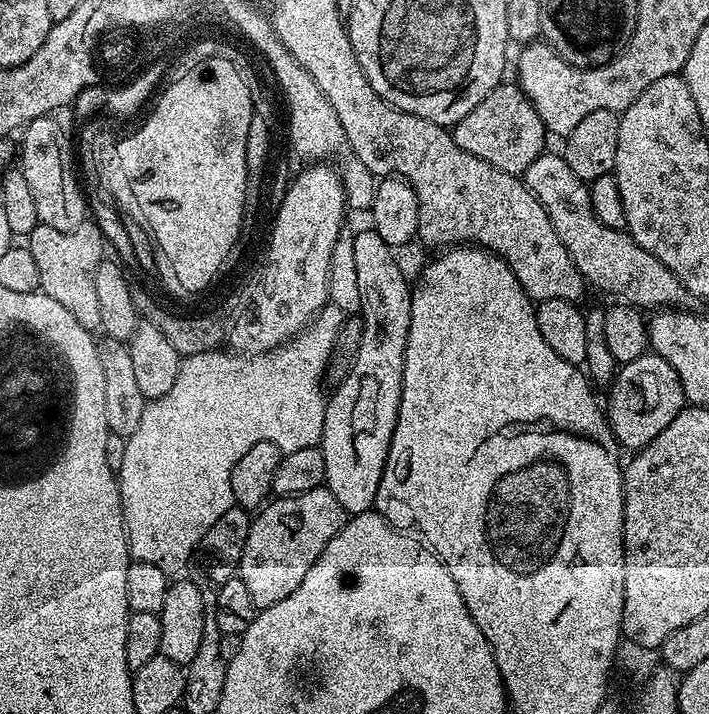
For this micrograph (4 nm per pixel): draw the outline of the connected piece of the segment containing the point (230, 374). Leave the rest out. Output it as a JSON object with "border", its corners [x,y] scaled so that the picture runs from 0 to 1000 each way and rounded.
{"border":[[[464,423],[458,426],[456,434],[441,443],[440,450],[422,468],[401,482],[384,487],[379,493],[340,496],[331,490],[320,490],[322,493],[300,490],[281,493],[255,503],[251,529],[245,534],[245,541],[240,541],[240,546],[234,552],[228,552],[228,557],[205,564],[200,574],[200,591],[195,591],[195,602],[189,602],[189,608],[178,612],[176,636],[166,671],[169,675],[169,702],[175,716],[175,739],[181,745],[181,776],[186,784],[212,787],[214,791],[223,793],[223,798],[238,804],[258,803],[271,782],[265,768],[275,770],[271,766],[271,751],[276,751],[276,758],[285,759],[285,748],[291,748],[291,742],[296,742],[296,737],[302,737],[302,731],[307,731],[307,725],[313,725],[313,720],[319,720],[319,714],[324,714],[330,709],[324,686],[324,664],[330,658],[336,641],[341,641],[341,636],[347,636],[347,630],[353,630],[353,625],[364,625],[364,619],[386,619],[386,625],[392,625],[396,634],[402,634],[444,627],[456,618],[457,569],[460,564],[457,536],[463,520],[463,503],[465,501],[465,490],[471,490],[471,473],[477,473],[477,462],[487,445],[488,438],[477,434],[477,429]]]}

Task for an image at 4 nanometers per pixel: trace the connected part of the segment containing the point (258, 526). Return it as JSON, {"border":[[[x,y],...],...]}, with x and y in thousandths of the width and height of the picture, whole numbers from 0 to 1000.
{"border":[[[460,681],[432,692],[385,699],[360,718],[341,770],[336,805],[341,815],[347,815],[361,853],[386,849],[386,843],[398,843],[398,838],[420,826],[437,793],[449,787],[449,776],[460,770],[460,759],[482,742],[487,727],[482,709],[477,709],[477,697],[471,697]]]}

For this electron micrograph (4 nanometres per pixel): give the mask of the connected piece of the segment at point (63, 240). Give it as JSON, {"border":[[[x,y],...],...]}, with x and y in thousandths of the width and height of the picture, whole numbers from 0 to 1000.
{"border":[[[120,311],[104,317],[104,322],[76,322],[76,317],[58,314],[37,333],[37,345],[42,356],[48,356],[48,367],[54,373],[54,395],[56,408],[86,429],[116,457],[126,462],[141,459],[142,434],[138,429],[133,384],[138,380],[150,352],[144,345],[144,325],[131,311]]]}

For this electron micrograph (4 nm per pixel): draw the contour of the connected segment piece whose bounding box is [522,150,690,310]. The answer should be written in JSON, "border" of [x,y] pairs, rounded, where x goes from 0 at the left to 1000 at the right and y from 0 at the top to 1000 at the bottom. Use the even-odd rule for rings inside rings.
{"border":[[[769,210],[736,242],[739,259],[764,283],[781,317],[781,328],[798,345],[810,373],[824,385],[825,394],[852,409],[865,409],[869,417],[904,434],[953,434],[972,424],[973,416],[962,395],[917,350],[906,350],[884,324],[873,325],[860,317],[849,317],[832,289],[829,258],[804,238],[794,217]]]}

